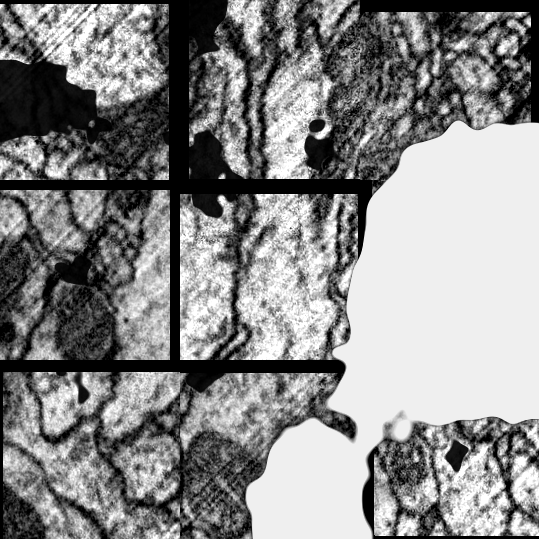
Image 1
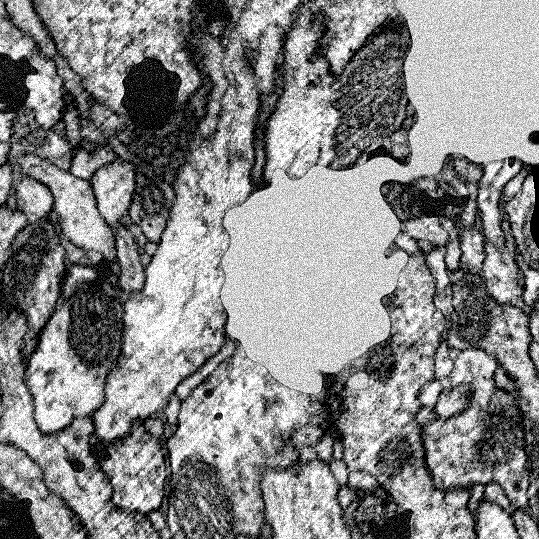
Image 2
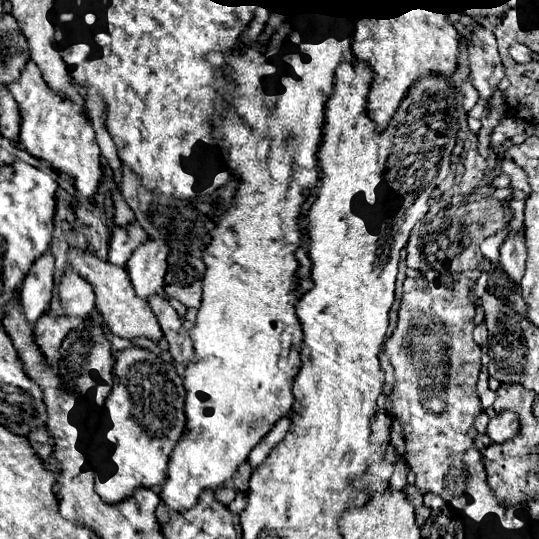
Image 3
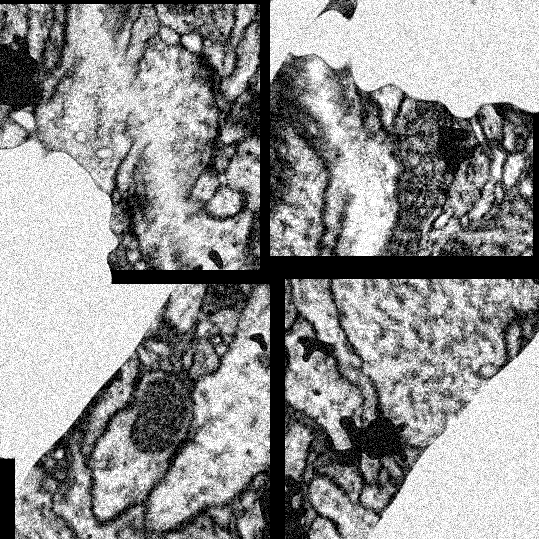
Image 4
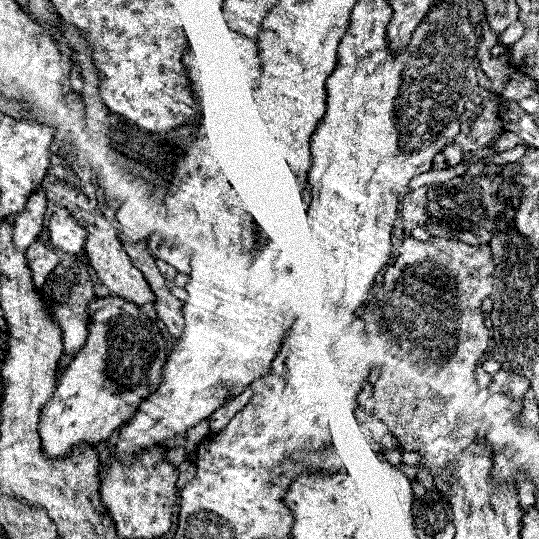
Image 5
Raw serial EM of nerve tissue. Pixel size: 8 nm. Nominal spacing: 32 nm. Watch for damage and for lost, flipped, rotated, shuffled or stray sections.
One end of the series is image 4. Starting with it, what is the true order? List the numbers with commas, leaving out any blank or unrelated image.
4, 1, 2, 3, 5

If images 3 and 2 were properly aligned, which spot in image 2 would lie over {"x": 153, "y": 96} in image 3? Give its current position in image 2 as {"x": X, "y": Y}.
{"x": 118, "y": 22}

